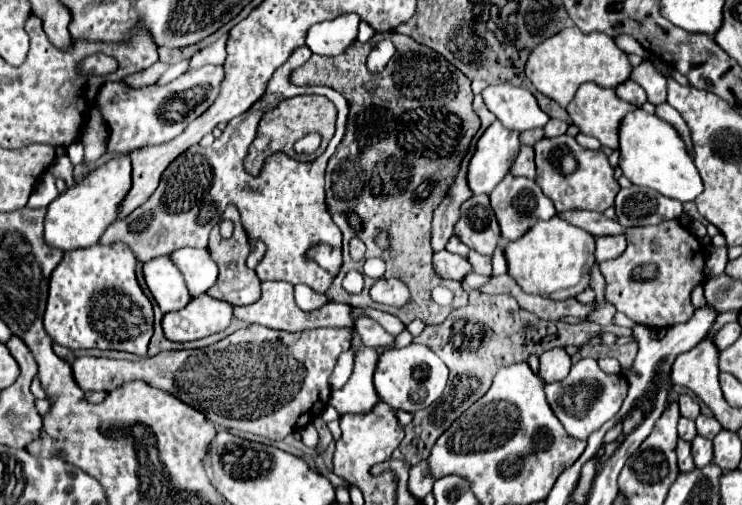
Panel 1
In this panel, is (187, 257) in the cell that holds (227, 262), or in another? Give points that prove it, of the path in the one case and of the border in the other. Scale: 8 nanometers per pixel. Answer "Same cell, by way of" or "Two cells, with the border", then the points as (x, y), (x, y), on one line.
Two cells, with the border (207, 249), (219, 268), (218, 281), (208, 290), (208, 293)

